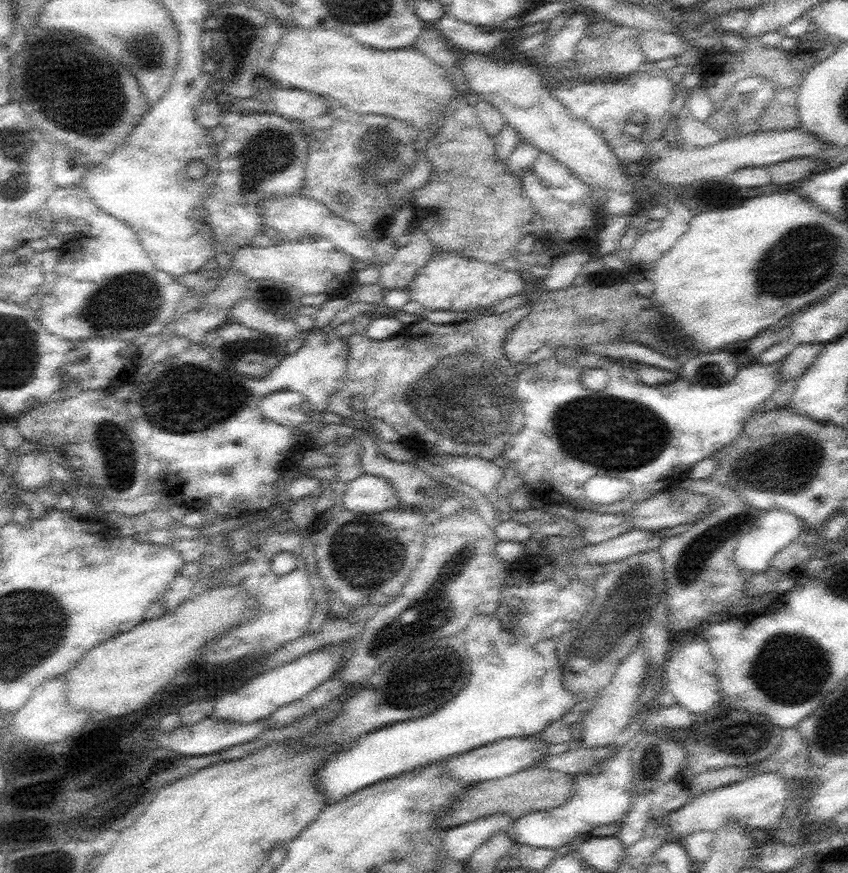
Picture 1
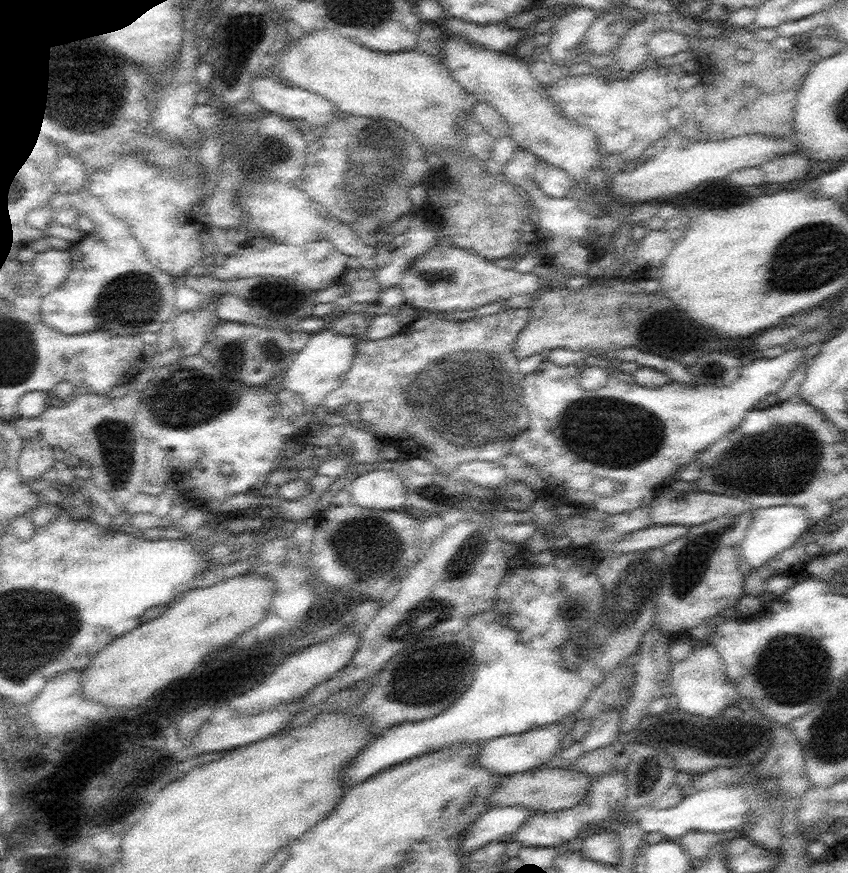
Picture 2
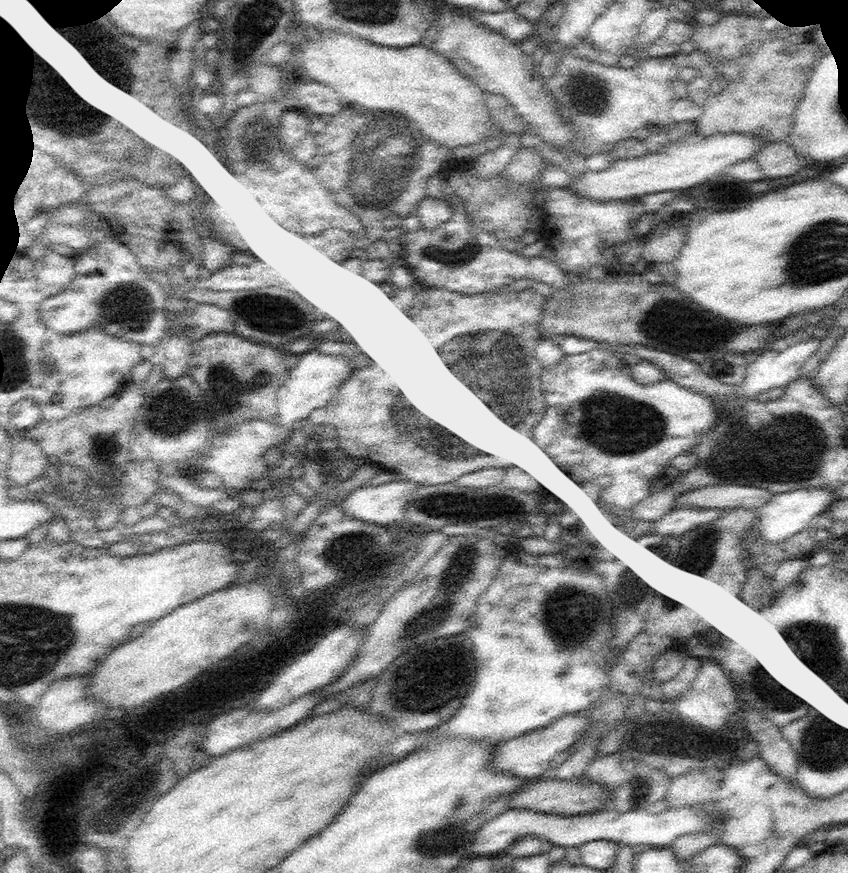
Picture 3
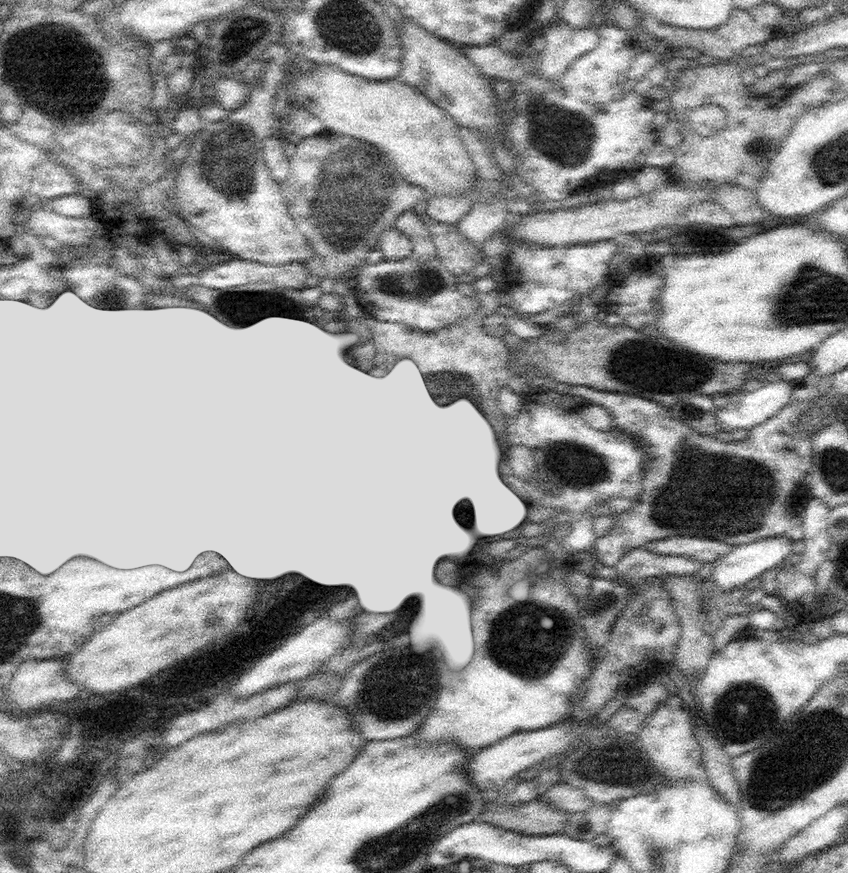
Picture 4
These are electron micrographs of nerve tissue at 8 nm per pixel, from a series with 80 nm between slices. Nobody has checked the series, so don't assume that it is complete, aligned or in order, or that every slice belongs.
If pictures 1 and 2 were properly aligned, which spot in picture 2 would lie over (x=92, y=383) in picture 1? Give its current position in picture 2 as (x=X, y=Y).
(x=92, y=383)

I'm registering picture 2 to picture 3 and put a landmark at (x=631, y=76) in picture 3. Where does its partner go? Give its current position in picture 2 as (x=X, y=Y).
(x=623, y=85)

